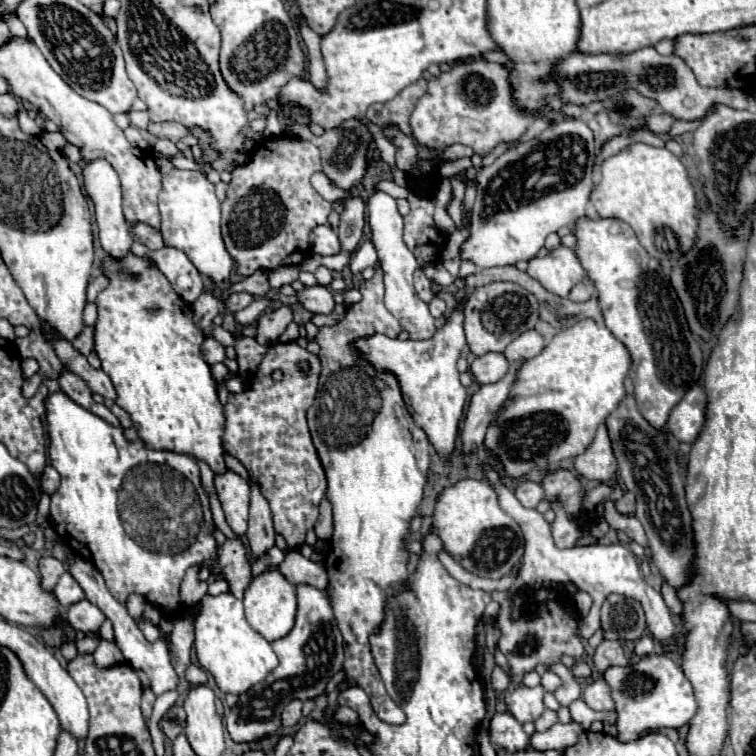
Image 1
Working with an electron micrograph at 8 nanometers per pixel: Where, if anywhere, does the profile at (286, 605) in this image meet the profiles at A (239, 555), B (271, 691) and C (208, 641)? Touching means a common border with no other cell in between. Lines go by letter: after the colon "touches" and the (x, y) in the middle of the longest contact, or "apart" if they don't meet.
A: touches (247, 587)
B: touches (294, 619)
C: touches (251, 625)

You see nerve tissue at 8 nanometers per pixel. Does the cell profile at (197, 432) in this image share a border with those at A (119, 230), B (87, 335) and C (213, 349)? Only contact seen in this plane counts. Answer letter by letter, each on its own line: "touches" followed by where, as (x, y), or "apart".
A: touches (117, 258)
B: touches (93, 337)
C: touches (201, 354)

